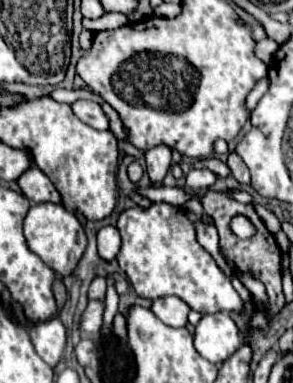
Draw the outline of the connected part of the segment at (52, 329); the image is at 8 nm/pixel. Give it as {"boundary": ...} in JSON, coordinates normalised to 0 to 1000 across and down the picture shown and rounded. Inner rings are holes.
{"boundary":[[[195,828],[126,843],[106,859],[106,890],[113,890],[126,927],[160,953],[188,958],[215,927],[215,911],[222,911],[222,854]]]}

